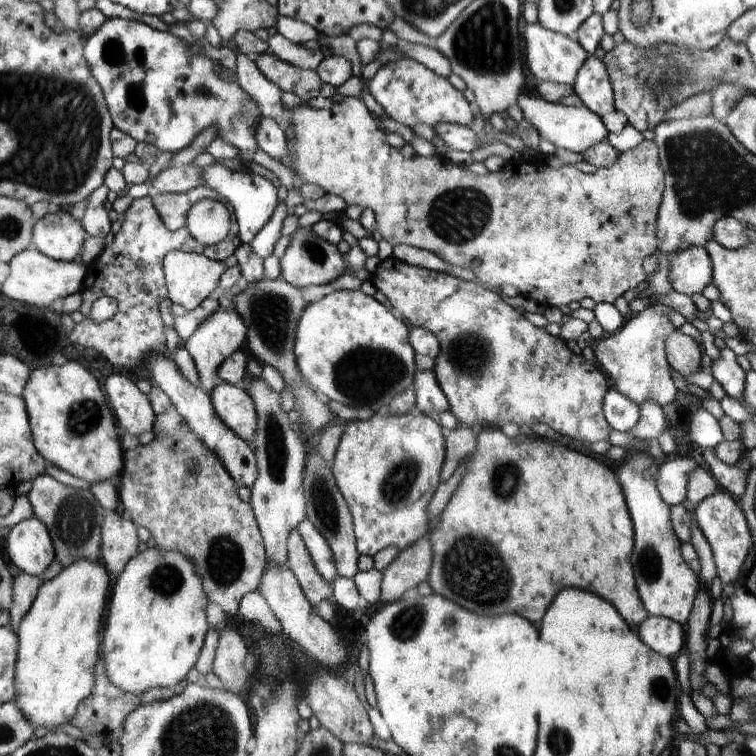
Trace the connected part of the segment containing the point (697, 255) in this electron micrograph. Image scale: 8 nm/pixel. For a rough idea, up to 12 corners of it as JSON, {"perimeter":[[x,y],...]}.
{"perimeter":[[700,246],[669,254],[674,290],[692,296],[713,283]]}

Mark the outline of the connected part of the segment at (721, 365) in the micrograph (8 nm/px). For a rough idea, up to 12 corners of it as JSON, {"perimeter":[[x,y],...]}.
{"perimeter":[[726,348],[709,368],[725,393],[742,402],[745,370]]}

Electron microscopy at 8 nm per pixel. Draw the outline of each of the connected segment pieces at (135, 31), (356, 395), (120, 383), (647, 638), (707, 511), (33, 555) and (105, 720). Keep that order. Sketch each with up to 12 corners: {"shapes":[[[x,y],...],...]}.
{"shapes":[[[110,17],[83,55],[113,125],[240,152],[262,113],[180,37]],[[362,291],[308,304],[293,351],[322,399],[412,388],[404,322]],[[125,375],[106,396],[121,432],[140,436],[156,419],[148,397]],[[648,615],[635,631],[671,661],[684,652],[684,630],[671,618]],[[717,490],[693,514],[725,587],[752,548],[751,530],[729,492]],[[34,516],[11,529],[7,551],[38,578],[56,560],[52,537]],[[97,660],[92,694],[69,723],[85,736],[121,728],[141,704]]]}

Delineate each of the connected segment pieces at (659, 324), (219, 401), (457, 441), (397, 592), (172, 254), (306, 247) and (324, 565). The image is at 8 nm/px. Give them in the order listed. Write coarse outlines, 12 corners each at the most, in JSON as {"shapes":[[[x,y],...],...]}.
{"shapes":[[[652,295],[591,347],[612,388],[637,404],[678,394],[665,351],[677,329]],[[219,381],[209,395],[221,421],[252,445],[258,413],[241,385]],[[460,422],[443,429],[445,459],[439,477],[446,482],[475,451],[477,436]],[[426,534],[383,570],[379,599],[401,599],[427,580],[432,561]],[[181,250],[163,258],[167,297],[192,310],[216,290],[224,261]],[[299,228],[280,259],[299,289],[347,274],[336,245]],[[307,518],[297,529],[327,583],[337,573],[332,549]]]}

